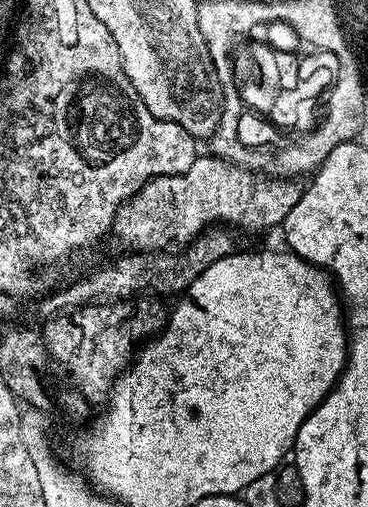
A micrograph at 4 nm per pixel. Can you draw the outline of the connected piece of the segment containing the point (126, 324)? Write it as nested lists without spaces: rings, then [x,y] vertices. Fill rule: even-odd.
[[[140,297],[133,303],[124,301],[119,305],[87,303],[73,311],[62,311],[45,318],[42,334],[49,360],[55,366],[57,363],[72,378],[71,386],[89,404],[103,404],[138,345],[163,328],[166,322],[164,303],[165,300],[160,297]]]

